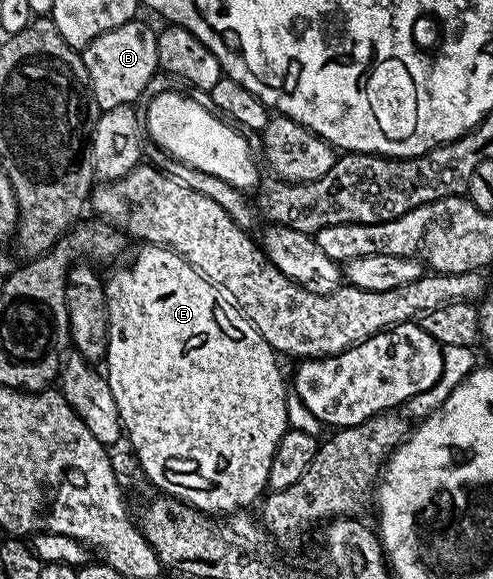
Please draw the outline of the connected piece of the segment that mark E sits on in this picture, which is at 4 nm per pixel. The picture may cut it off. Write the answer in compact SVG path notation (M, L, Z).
M147 243L139 246L140 250L136 253L136 258L129 265L124 265L121 269L113 271L104 281L104 295L106 299L106 315L108 316L108 356L106 358L106 376L110 383L110 391L114 391L114 403L118 403L118 411L120 412L120 422L124 424L124 433L126 441L132 444L132 449L136 452L136 457L140 460L140 465L144 468L144 473L157 485L161 494L174 497L178 501L183 501L185 505L191 505L193 509L209 515L220 515L216 513L232 513L235 509L244 509L247 505L252 505L261 500L262 494L268 489L268 476L270 475L270 462L274 459L274 451L278 447L278 443L282 439L282 435L288 432L290 426L287 417L287 397L289 390L284 389L284 377L280 374L280 365L276 350L271 349L266 343L266 339L262 339L262 335L258 335L258 331L248 322L241 313L236 310L236 306L224 296L220 290L215 289L209 281L206 280L193 265L188 262L185 257L179 257L173 249L165 248L163 245L149 245Z

